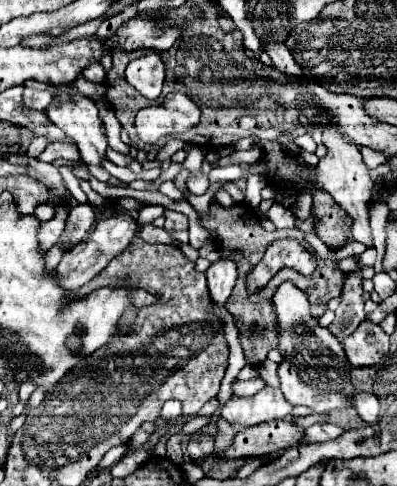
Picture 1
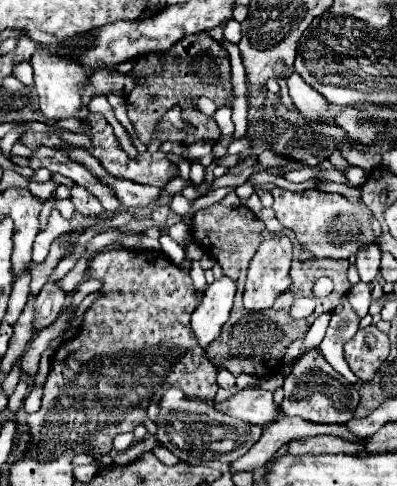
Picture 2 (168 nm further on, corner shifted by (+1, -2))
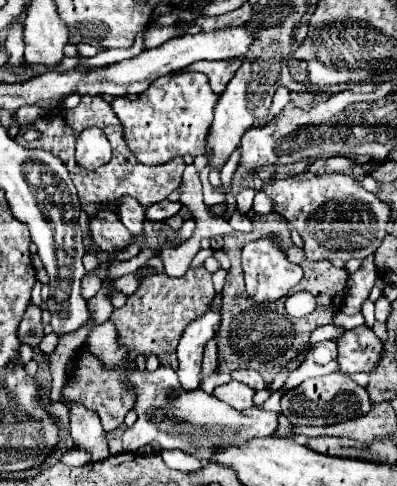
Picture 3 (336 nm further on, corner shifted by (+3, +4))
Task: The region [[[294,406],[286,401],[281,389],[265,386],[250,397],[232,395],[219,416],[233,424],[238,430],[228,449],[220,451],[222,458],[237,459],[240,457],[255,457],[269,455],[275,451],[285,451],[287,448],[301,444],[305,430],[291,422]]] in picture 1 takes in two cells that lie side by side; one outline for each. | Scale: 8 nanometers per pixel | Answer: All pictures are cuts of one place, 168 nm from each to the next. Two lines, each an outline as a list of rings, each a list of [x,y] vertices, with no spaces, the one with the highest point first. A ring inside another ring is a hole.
[[[265,386],[250,397],[232,395],[219,416],[243,429],[266,421],[291,419],[294,406],[286,401],[281,389]]]
[[[284,419],[238,429],[235,435],[228,449],[220,451],[222,458],[237,459],[285,451],[301,444],[305,430],[293,425],[291,419]]]

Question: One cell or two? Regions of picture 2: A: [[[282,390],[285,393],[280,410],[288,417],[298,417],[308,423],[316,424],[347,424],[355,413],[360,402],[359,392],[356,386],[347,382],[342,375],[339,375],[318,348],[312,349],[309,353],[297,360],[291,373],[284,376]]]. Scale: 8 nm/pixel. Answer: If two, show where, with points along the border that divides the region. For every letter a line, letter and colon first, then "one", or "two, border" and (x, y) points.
A: one

